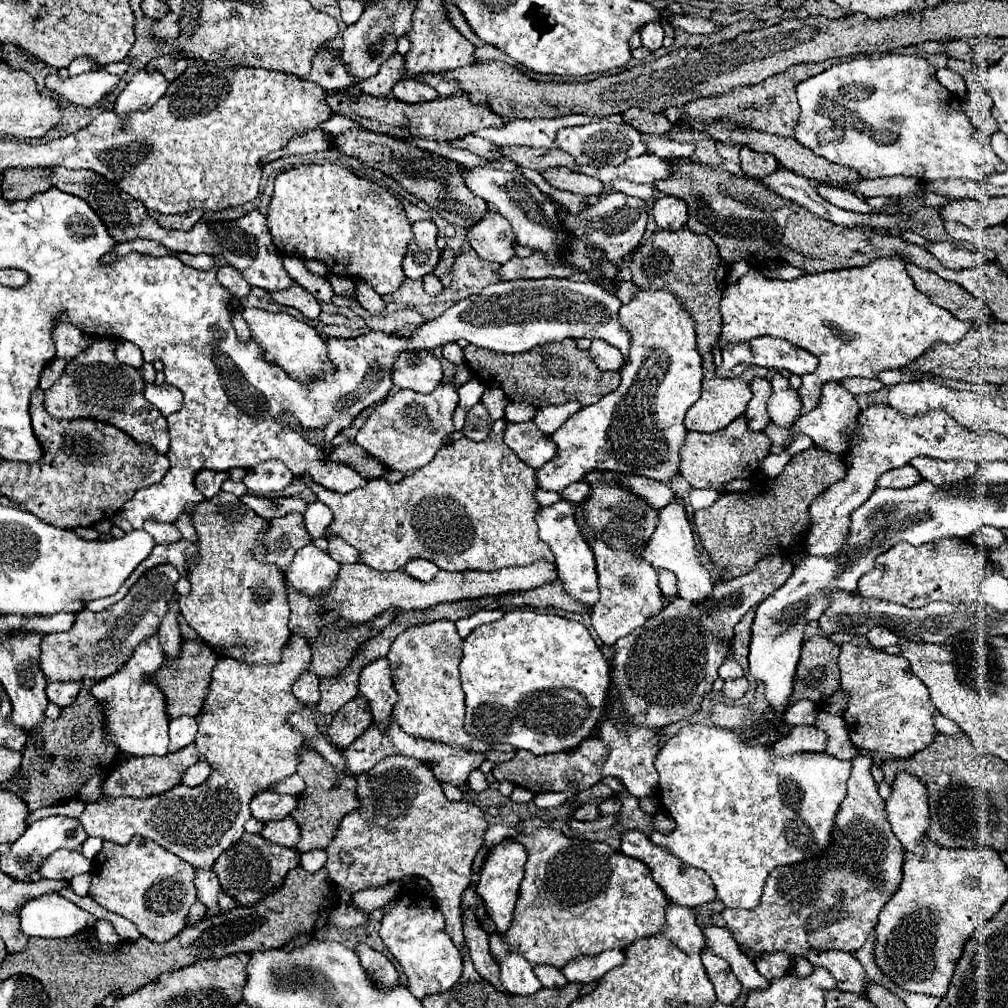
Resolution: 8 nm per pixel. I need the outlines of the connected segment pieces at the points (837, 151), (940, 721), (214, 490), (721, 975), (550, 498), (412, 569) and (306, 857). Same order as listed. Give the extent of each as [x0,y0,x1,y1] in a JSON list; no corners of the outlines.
[[795,54,1001,180],[935,714,961,734],[195,470,227,498],[703,948,741,1004],[535,488,561,508],[405,558,439,582],[301,850,327,872]]

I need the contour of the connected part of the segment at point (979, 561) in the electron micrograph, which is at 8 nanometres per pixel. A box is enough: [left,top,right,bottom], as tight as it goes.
[859,540,991,608]

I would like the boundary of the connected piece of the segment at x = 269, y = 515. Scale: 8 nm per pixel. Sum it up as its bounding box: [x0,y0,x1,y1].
[241,496,307,520]

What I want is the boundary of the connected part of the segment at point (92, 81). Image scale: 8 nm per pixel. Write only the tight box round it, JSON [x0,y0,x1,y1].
[45,70,119,108]

